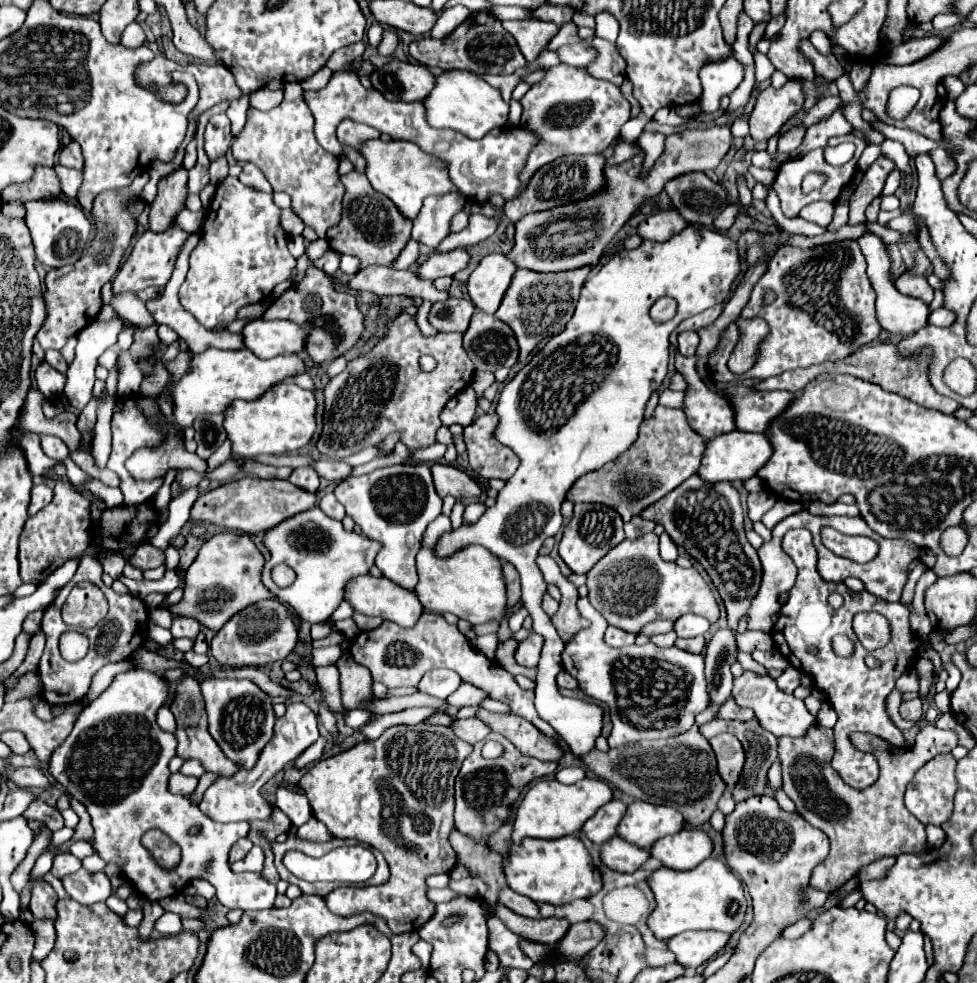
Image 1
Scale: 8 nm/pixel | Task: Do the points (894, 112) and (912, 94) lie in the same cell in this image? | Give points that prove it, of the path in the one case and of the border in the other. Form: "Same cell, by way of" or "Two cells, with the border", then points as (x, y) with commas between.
Same cell, by way of (902, 103)

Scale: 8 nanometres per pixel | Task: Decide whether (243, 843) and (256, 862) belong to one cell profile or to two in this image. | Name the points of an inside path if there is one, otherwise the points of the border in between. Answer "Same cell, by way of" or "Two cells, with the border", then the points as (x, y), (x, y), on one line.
Two cells, with the border (230, 863), (235, 863), (237, 861), (244, 859), (245, 856), (252, 849), (253, 845)

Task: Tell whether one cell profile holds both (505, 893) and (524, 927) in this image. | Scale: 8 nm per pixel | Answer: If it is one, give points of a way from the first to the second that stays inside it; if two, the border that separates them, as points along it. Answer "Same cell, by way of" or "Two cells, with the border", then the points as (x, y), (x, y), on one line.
Two cells, with the border (498, 906), (505, 906), (506, 908), (509, 908), (512, 912), (515, 912), (517, 915), (525, 916), (526, 918), (540, 918)

